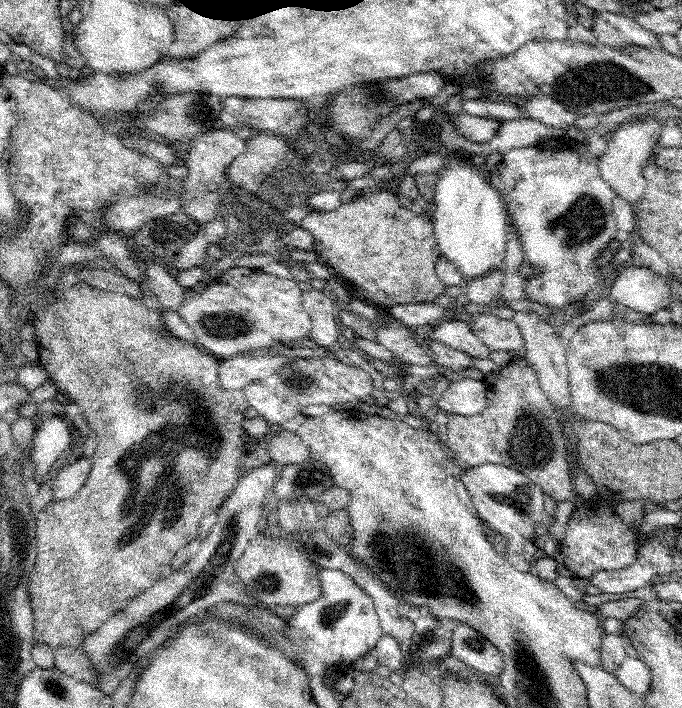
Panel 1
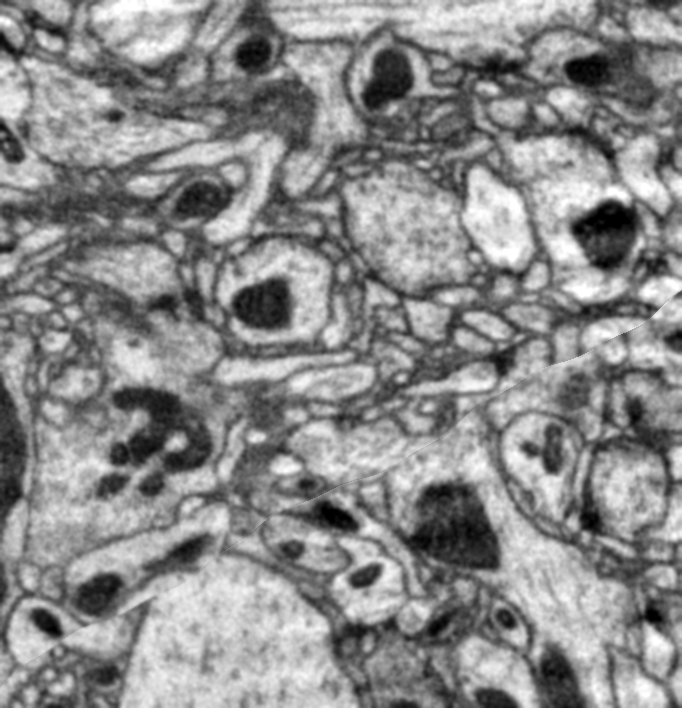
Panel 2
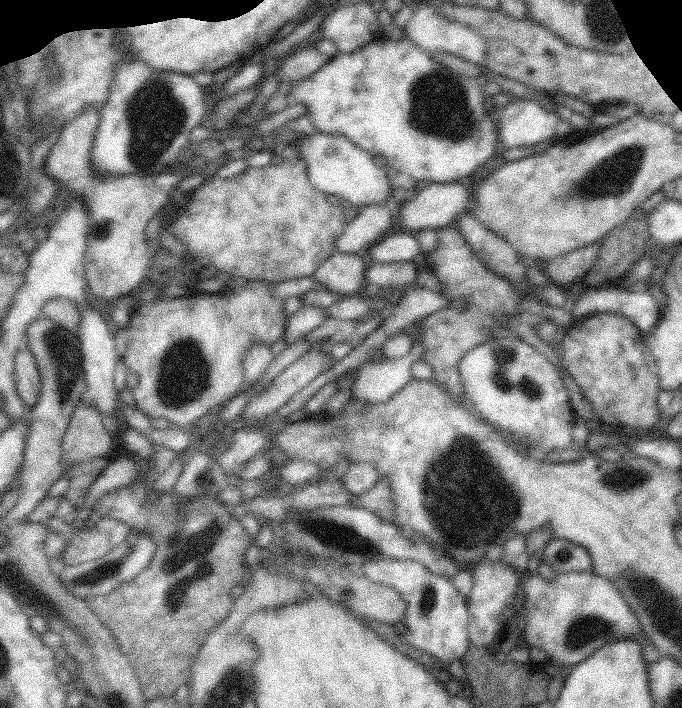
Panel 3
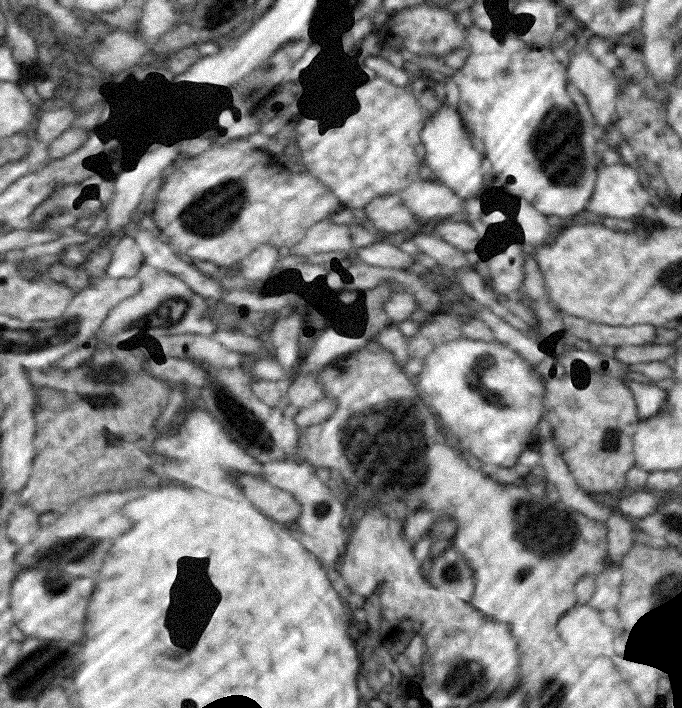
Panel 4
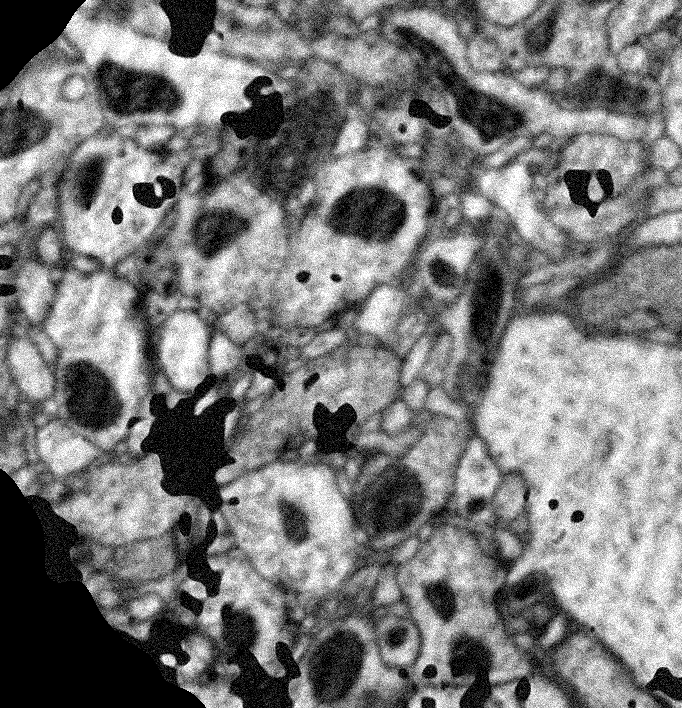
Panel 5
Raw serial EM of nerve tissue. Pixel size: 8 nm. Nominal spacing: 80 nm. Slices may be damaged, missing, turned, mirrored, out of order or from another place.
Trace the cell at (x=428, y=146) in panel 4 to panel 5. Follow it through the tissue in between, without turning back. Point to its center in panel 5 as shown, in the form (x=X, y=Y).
(x=182, y=357)

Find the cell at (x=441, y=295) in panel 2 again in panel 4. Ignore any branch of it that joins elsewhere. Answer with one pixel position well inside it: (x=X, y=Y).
(x=431, y=199)

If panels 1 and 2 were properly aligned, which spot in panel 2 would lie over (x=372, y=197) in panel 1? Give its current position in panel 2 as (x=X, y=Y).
(x=401, y=168)

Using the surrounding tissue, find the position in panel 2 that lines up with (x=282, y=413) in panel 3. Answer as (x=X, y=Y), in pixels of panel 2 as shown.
(x=326, y=401)

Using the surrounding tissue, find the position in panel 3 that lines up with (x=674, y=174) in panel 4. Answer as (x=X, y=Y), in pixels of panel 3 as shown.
(x=580, y=82)

